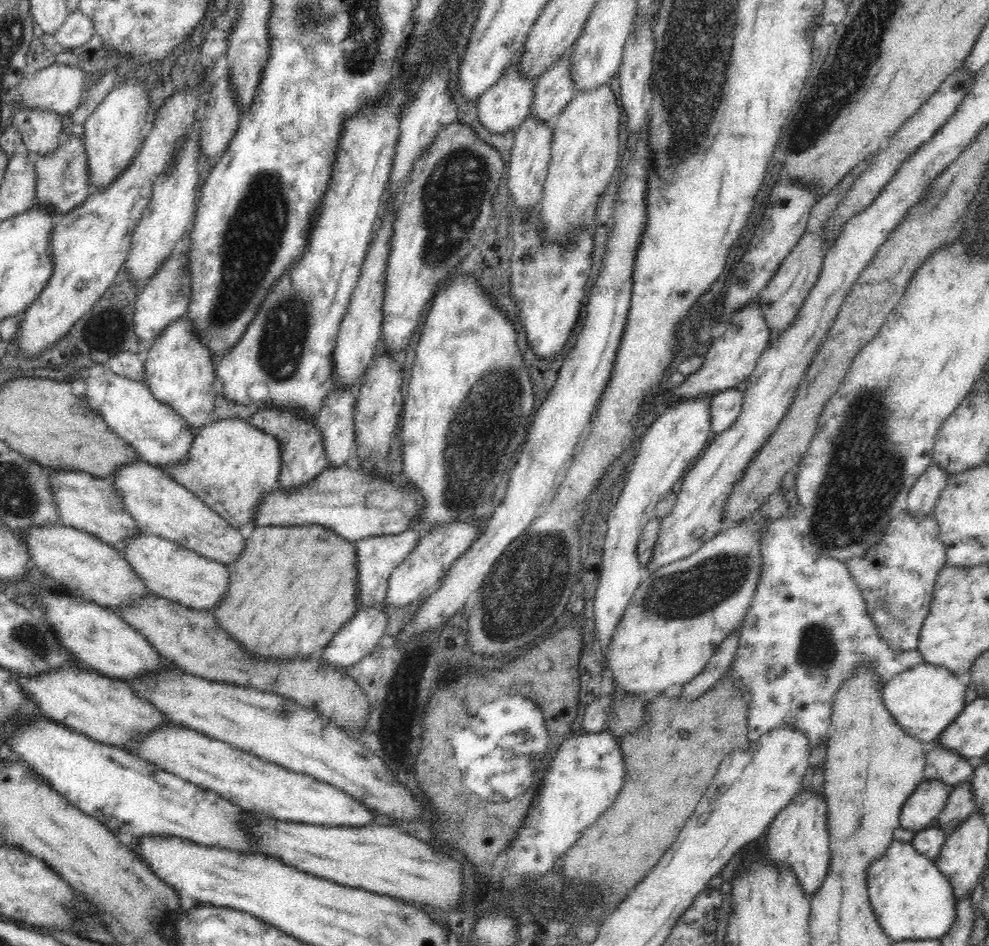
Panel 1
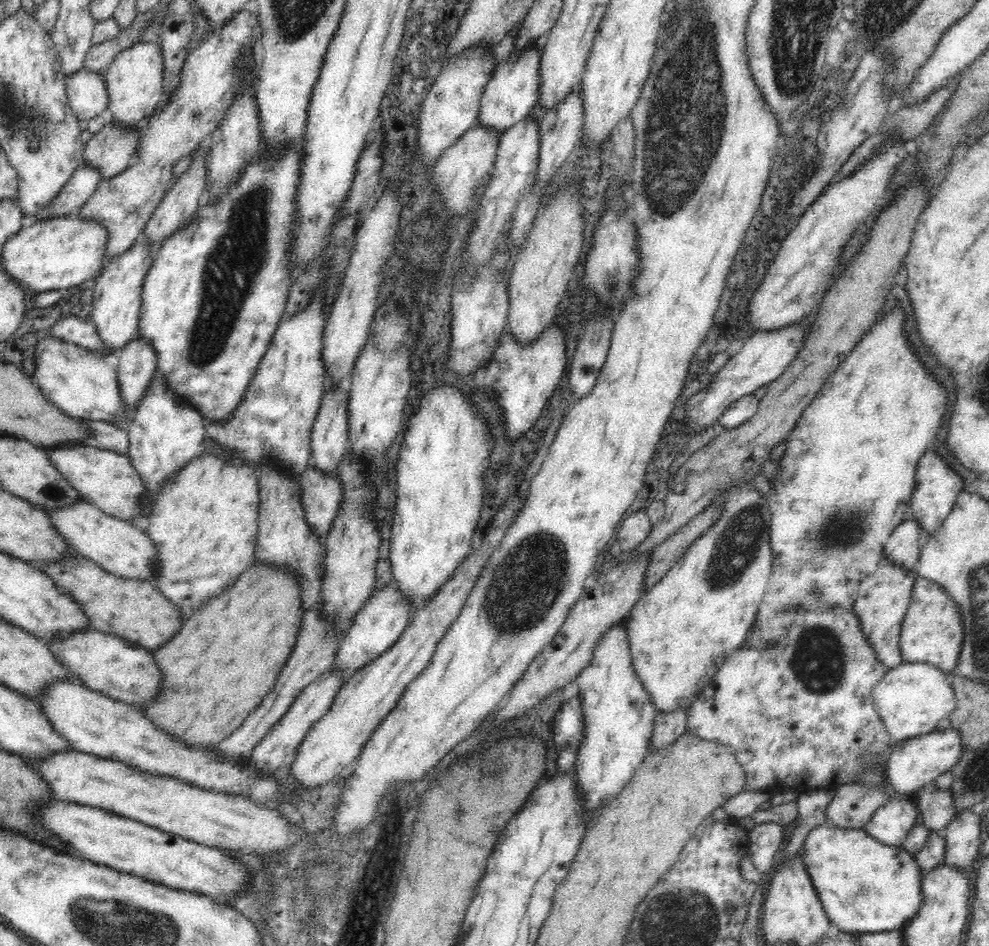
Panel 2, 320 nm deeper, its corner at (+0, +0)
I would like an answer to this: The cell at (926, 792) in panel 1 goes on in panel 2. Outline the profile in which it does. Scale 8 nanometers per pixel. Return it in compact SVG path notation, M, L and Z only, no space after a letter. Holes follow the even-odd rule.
M892 799L866 820L866 835L890 847L900 847L903 838L920 821L918 810L908 800Z

